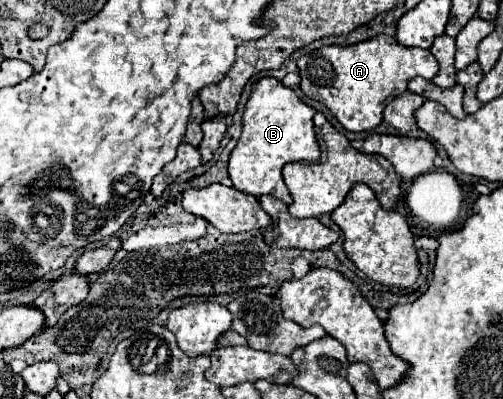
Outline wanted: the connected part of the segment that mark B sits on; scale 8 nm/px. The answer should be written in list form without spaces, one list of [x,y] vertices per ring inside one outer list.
[[[261,78],[245,104],[243,132],[229,156],[229,178],[233,180],[233,186],[253,196],[271,194],[285,204],[291,204],[293,198],[283,184],[281,170],[285,164],[295,160],[319,162],[319,144],[313,130],[313,116],[315,110],[301,102],[291,88],[285,88],[275,78]]]

